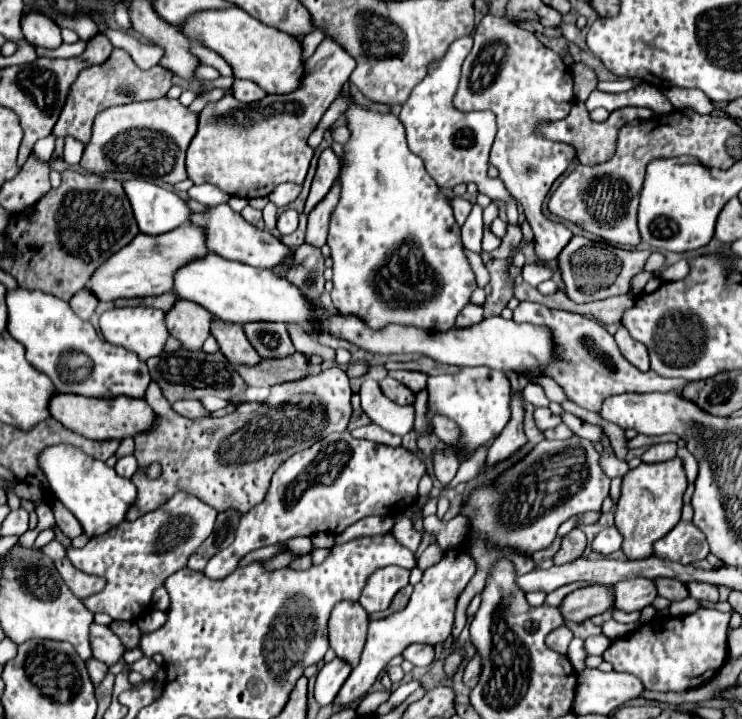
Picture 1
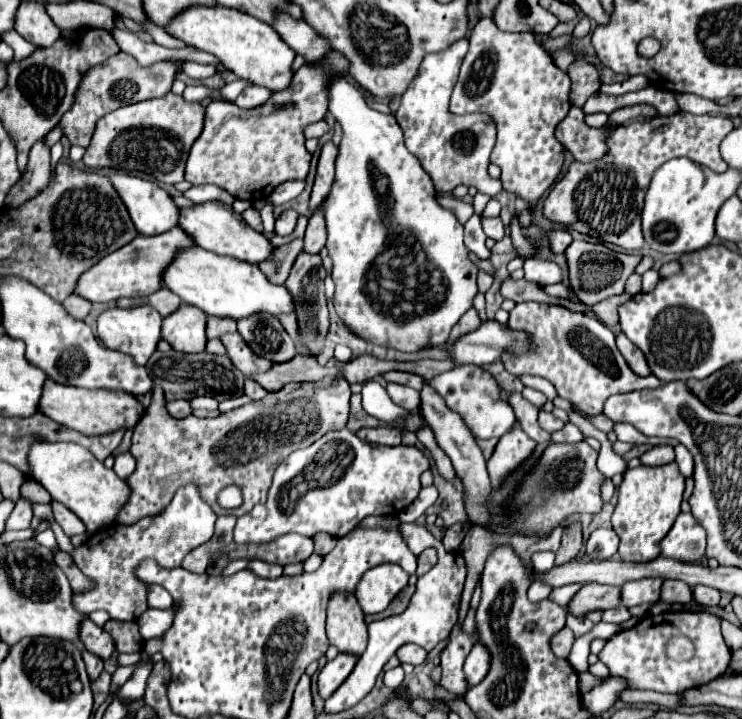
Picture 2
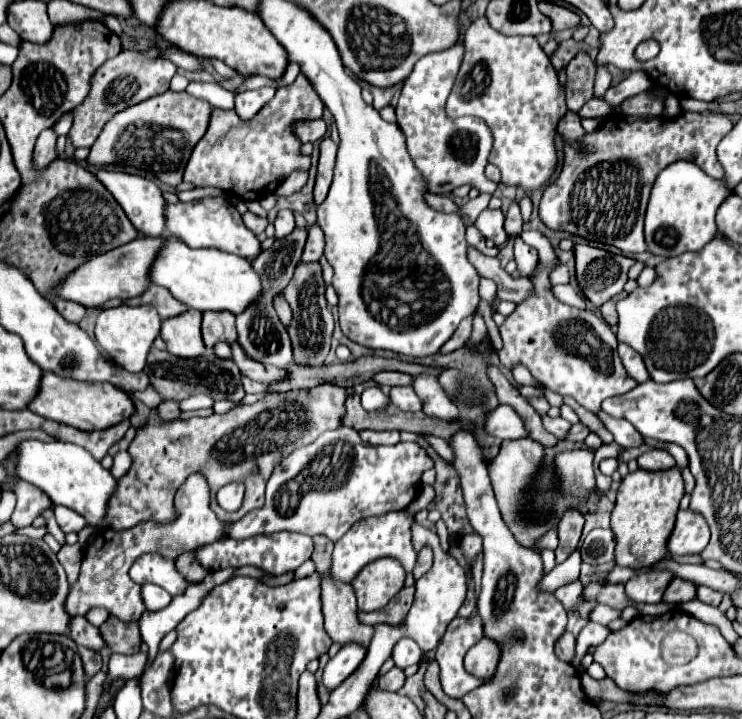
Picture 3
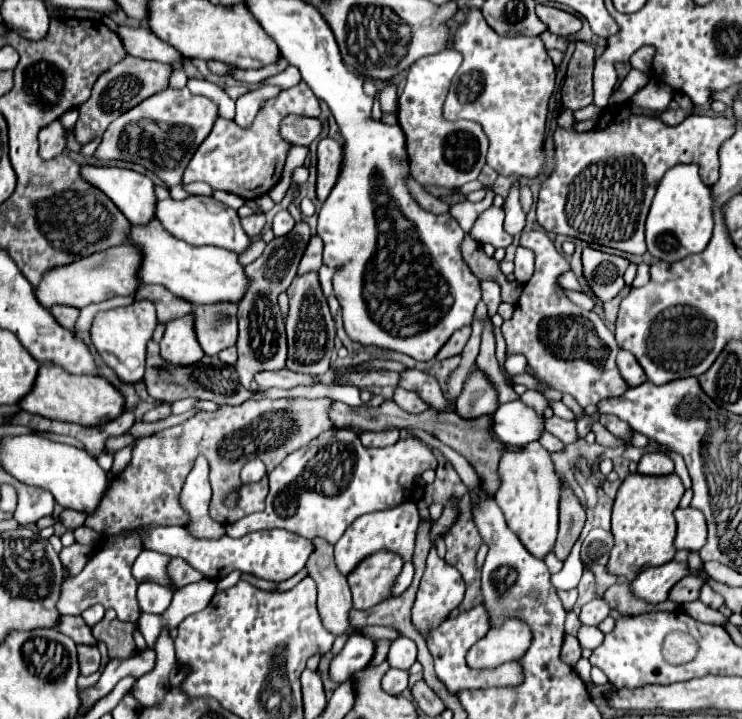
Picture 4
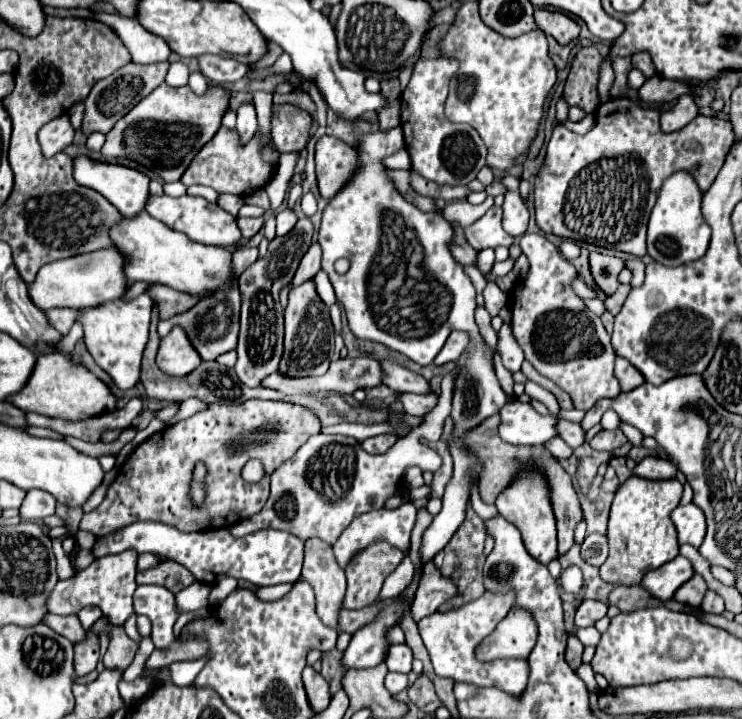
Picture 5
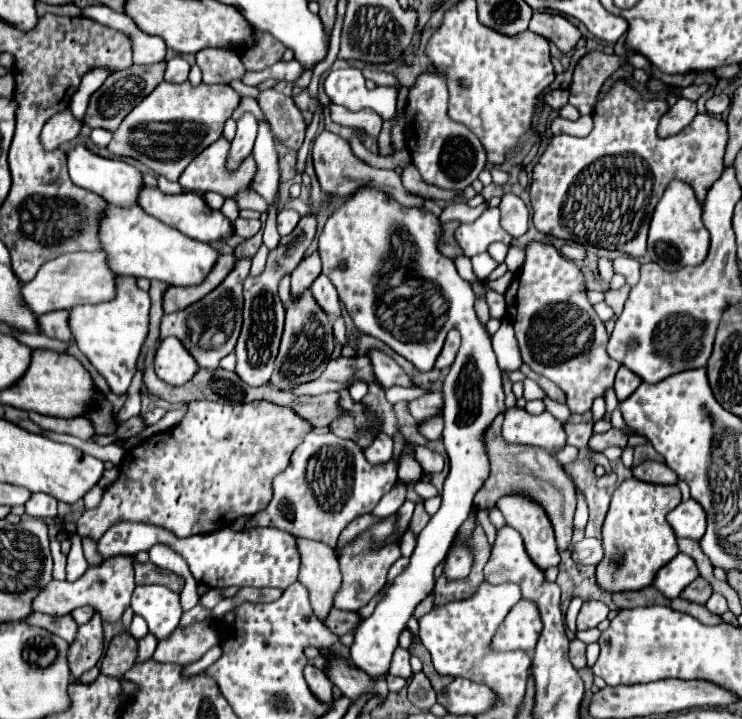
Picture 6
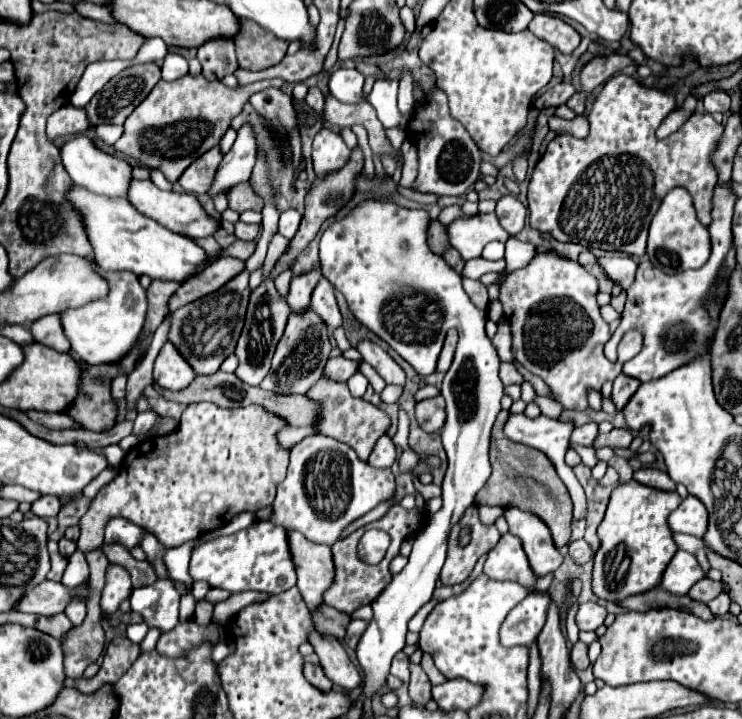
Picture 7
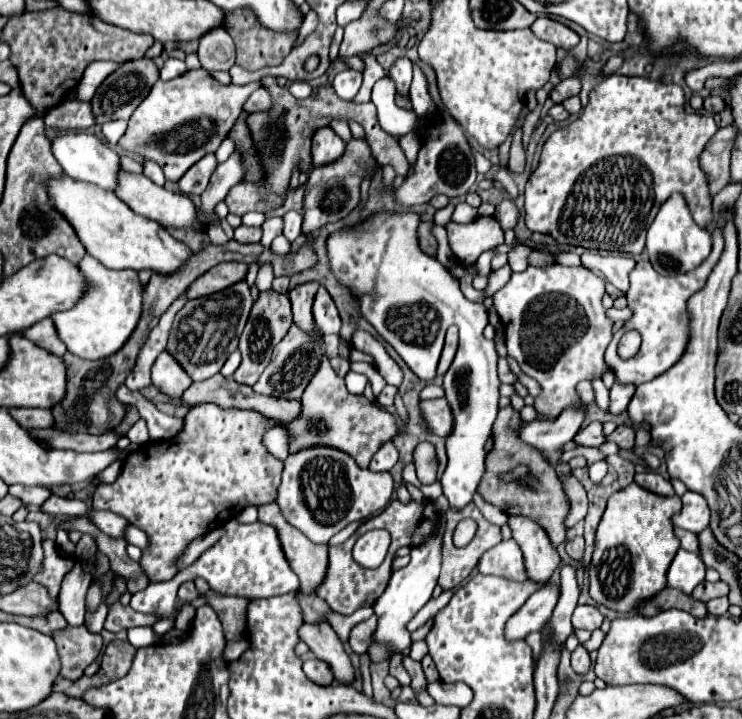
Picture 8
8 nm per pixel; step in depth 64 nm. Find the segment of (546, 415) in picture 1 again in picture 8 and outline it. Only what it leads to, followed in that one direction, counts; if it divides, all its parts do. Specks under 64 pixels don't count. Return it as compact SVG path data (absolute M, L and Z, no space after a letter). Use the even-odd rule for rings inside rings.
M590 422L588 426L580 428L574 436L574 442L580 446L602 446L604 444L604 432L600 422Z

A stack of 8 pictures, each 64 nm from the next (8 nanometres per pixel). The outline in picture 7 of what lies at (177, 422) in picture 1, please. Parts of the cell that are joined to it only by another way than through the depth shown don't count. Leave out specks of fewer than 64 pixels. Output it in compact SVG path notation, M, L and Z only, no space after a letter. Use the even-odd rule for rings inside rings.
M212 402L190 404L182 412L180 426L174 432L152 436L126 452L118 476L98 492L90 510L80 518L78 548L82 552L100 548L104 526L118 516L148 528L164 546L172 548L226 526L240 512L256 514L260 508L270 506L276 496L276 484L284 480L288 468L290 450L282 448L278 442L278 432L286 426L288 422L282 416L276 416L258 404L246 408L220 408Z

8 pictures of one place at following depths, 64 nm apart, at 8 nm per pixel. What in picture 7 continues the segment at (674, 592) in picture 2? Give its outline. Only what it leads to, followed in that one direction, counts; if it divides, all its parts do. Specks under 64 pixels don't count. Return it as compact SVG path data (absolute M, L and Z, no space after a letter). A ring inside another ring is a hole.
M702 578L702 580L698 580L692 588L690 588L690 592L688 592L688 596L692 598L692 600L696 600L696 602L710 602L712 598L716 598L718 594L722 592L722 584L720 582L714 582L714 580L710 580L710 578Z

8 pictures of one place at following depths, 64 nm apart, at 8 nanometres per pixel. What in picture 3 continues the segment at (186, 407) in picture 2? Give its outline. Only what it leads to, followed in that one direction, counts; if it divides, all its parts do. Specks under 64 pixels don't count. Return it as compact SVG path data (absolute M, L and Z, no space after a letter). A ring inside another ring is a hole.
M164 400L158 406L158 410L160 410L160 416L164 416L164 420L176 420L176 418L182 416L182 410L180 410L180 404L178 402L166 402Z

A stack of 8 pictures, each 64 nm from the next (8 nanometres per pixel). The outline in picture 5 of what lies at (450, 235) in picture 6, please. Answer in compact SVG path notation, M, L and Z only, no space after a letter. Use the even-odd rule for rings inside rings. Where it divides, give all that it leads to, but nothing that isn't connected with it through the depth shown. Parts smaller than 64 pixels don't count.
M454 222L454 228L456 228L456 236L452 240L452 254L454 258L464 264L464 266L476 266L476 258L478 258L478 250L474 250L468 242L466 242L466 236L464 236L464 230Z

